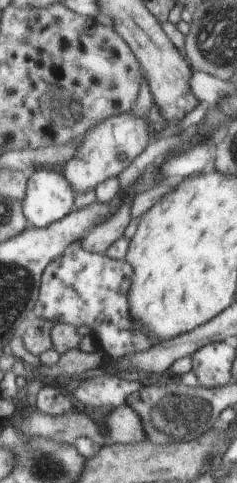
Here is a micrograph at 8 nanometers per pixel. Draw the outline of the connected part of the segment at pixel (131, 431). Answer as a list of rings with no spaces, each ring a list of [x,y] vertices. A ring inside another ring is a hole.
[[[131,405],[116,407],[106,424],[109,429],[105,434],[107,444],[133,444],[148,438],[140,414]]]

